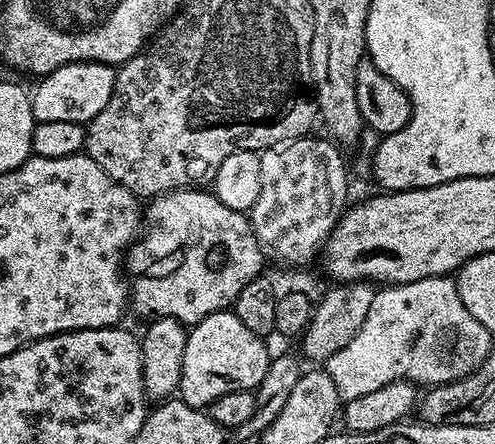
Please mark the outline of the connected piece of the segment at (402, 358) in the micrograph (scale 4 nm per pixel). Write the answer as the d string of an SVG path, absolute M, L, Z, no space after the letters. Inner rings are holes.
M451 276L427 277L405 285L377 288L374 303L366 311L366 323L362 323L358 335L339 354L330 355L327 360L329 366L344 360L345 381L336 382L341 402L370 395L370 391L378 391L378 387L395 381L435 387L466 376L469 365L460 363L456 355L446 355L445 347L438 345L457 327L461 313L458 287Z

